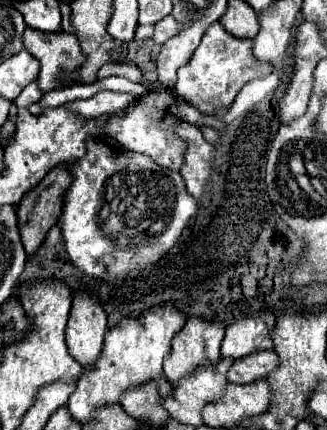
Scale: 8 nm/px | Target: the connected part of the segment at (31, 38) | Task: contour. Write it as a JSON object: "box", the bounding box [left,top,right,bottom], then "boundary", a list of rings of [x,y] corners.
{"box":[24,28,84,92],"boundary":[[[26,28],[24,48],[40,62],[38,84],[44,92],[66,86],[64,76],[72,74],[84,62],[78,38],[64,30],[58,36],[44,36],[44,32],[30,32]]]}

